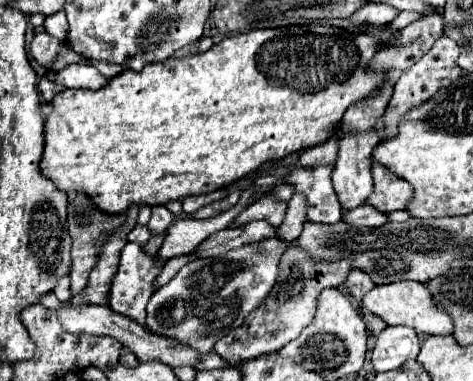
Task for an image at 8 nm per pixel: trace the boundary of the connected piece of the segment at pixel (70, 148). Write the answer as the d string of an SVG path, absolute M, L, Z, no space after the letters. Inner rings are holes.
M320 23L292 25L292 27L282 27L282 29L256 29L246 35L242 33L242 35L224 37L218 45L214 45L206 53L196 53L184 59L166 59L164 63L148 63L148 67L144 67L142 71L126 69L114 79L110 79L108 85L98 91L66 89L64 93L56 95L56 99L52 99L50 103L52 111L44 119L44 153L40 159L40 173L46 179L54 181L54 185L68 195L70 193L88 195L96 203L96 207L100 207L100 211L110 213L110 215L124 213L132 203L136 203L138 207L142 205L154 207L154 205L166 205L168 201L174 201L174 199L184 199L188 195L212 193L214 189L226 187L232 181L242 179L246 173L254 171L260 163L284 159L290 153L316 147L324 143L326 139L330 139L338 131L344 111L352 103L362 101L364 97L368 97L372 91L376 91L382 85L386 73L366 71L366 63L372 59L372 55L380 47L382 45L378 45L374 37L368 33L354 35L338 27L324 27Z

